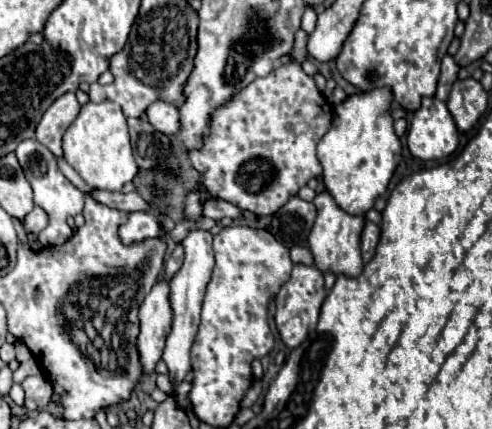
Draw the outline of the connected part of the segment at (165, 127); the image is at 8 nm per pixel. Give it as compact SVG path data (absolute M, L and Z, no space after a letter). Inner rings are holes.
M155 101L147 107L147 119L149 123L165 135L173 135L179 129L179 111L175 105L169 105L167 101Z

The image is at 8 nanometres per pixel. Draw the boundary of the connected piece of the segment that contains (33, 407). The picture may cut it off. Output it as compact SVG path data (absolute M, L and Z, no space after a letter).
M31 375L23 379L21 387L25 389L25 407L27 411L41 411L49 405L49 397L53 393L53 385L47 375Z

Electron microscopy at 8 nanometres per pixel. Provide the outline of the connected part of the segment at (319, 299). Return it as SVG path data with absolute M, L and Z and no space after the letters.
M295 265L291 271L289 281L281 287L277 293L277 313L275 313L275 323L277 331L281 335L281 341L293 349L305 341L305 337L315 329L317 319L319 319L319 309L325 299L327 291L323 289L323 273L313 267L313 265Z

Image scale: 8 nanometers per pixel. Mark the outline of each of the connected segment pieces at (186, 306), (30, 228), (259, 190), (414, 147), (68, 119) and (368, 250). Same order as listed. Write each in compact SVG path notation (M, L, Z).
M191 229L181 243L185 247L185 263L177 271L177 275L173 277L173 281L169 285L169 301L171 301L171 309L173 309L173 327L171 327L171 333L167 337L167 345L163 349L163 361L169 367L169 379L175 385L191 369L189 355L191 355L191 345L193 345L193 339L195 339L197 327L199 327L201 301L205 295L205 285L211 277L211 269L215 265L215 261L213 261L213 235L209 231Z
M35 207L27 217L25 217L25 221L23 221L23 227L25 227L25 233L29 235L29 233L39 233L43 227L47 225L47 213L43 211L43 209L39 209L39 207Z
M299 63L279 65L267 77L255 79L241 93L237 93L231 103L219 107L211 117L211 133L205 137L205 147L201 151L189 153L193 167L203 175L205 189L223 201L237 205L241 211L251 211L255 215L273 215L285 201L307 185L309 179L321 177L321 165L317 159L317 143L331 129L333 107L315 87L313 77L305 75Z
M425 97L421 109L413 113L407 145L413 157L429 161L429 159L445 159L459 145L457 125L443 101L437 97Z
M65 93L61 95L41 117L37 129L35 129L35 139L45 145L53 155L63 155L61 153L61 137L67 131L67 127L75 121L81 105L75 99L75 93Z
M365 221L363 233L361 233L361 255L363 263L369 263L371 257L375 255L375 247L379 243L379 227L371 221Z

